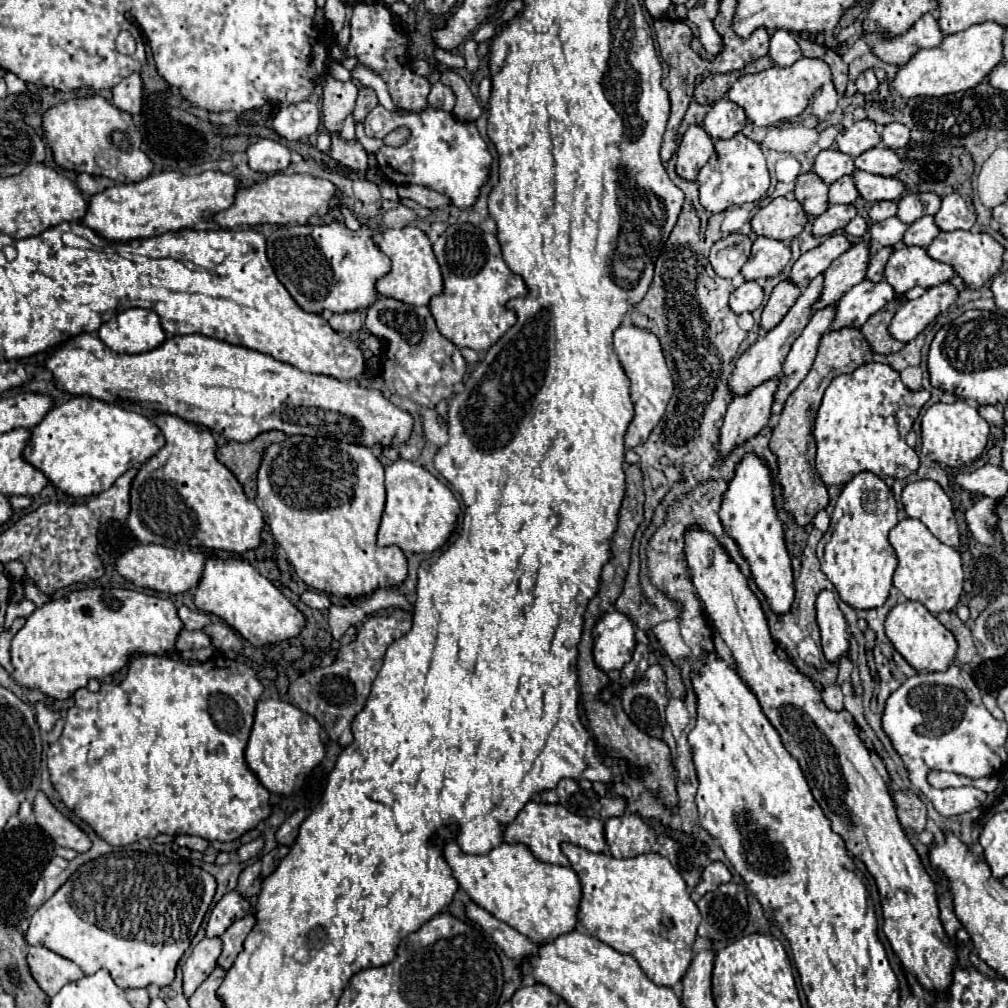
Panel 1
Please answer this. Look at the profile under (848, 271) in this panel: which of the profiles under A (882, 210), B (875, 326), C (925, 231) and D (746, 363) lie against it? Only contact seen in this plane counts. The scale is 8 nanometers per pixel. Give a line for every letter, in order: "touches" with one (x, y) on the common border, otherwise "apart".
A: apart
B: apart
C: apart
D: touches (820, 294)

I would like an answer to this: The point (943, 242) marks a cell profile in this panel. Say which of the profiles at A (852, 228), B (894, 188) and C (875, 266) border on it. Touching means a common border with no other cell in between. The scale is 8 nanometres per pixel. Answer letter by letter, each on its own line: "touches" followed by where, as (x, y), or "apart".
A: apart
B: apart
C: apart

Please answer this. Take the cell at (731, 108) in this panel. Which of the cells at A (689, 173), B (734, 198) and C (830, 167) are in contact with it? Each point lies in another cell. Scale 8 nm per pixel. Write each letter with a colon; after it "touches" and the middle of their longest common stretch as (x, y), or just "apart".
A: touches (708, 132)
B: touches (728, 137)
C: apart

